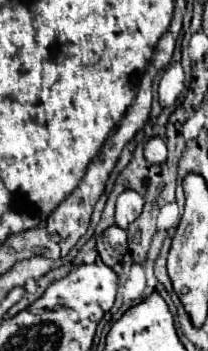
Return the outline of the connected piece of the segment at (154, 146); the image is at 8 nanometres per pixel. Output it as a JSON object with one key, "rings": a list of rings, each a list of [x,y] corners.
{"rings":[[[151,138],[143,149],[145,159],[155,165],[161,165],[167,158],[167,147],[161,138]]]}

